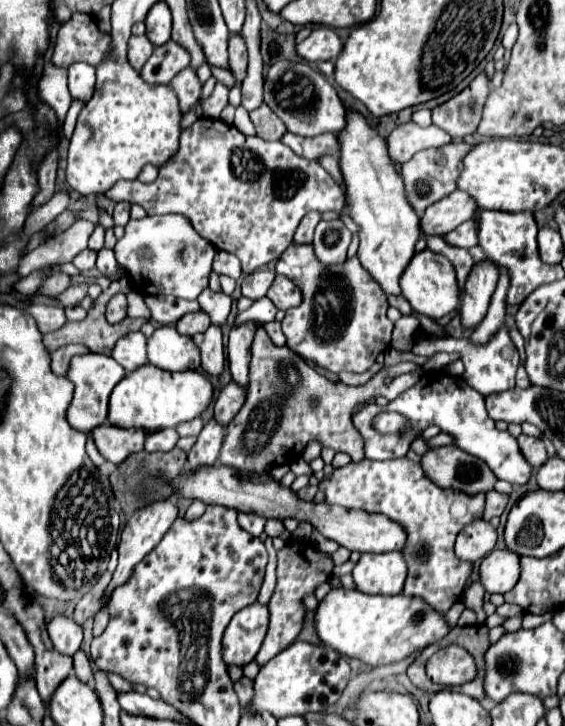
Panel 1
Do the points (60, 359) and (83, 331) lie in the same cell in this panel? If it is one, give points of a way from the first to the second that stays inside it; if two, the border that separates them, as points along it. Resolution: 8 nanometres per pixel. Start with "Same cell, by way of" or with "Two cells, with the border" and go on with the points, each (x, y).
Two cells, with the border (50, 352), (57, 351), (57, 349), (60, 349), (61, 347), (70, 344), (86, 345), (90, 349), (90, 352)

